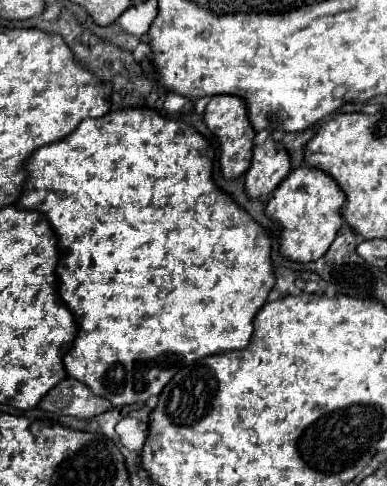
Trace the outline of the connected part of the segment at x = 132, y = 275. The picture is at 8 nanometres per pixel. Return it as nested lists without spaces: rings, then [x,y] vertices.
[[[128,107],[120,111],[110,111],[98,119],[84,119],[74,133],[66,139],[56,141],[54,145],[46,145],[38,149],[26,163],[28,179],[20,201],[16,203],[20,209],[40,211],[48,217],[52,229],[60,239],[60,247],[64,255],[56,267],[58,275],[58,293],[62,301],[74,313],[78,323],[78,337],[74,339],[72,349],[64,357],[68,377],[74,377],[88,385],[96,395],[106,397],[114,407],[148,401],[150,395],[160,395],[164,385],[182,369],[202,357],[244,349],[254,333],[254,317],[264,307],[268,293],[272,291],[276,277],[272,269],[272,237],[268,231],[256,223],[228,193],[224,193],[212,179],[212,161],[214,161],[214,147],[212,143],[200,135],[194,127],[180,119],[166,117],[150,107]]]

